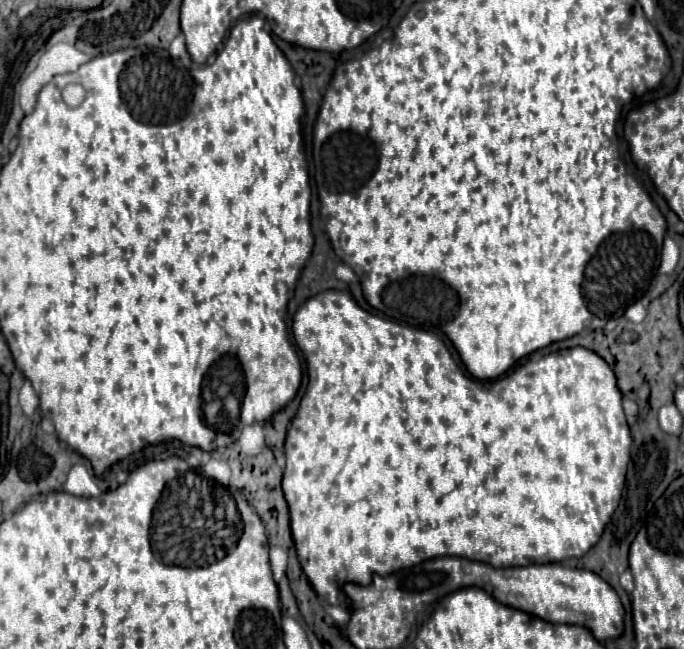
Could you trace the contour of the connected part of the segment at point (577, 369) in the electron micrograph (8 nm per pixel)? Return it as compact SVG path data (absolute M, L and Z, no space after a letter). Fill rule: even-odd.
M334 289L322 291L298 307L292 333L306 359L308 387L286 433L286 469L282 477L282 491L290 509L290 527L302 571L318 595L326 597L328 603L348 605L348 599L342 593L344 581L370 585L370 573L388 575L432 557L456 555L482 561L492 567L512 567L582 557L590 551L590 547L596 545L622 497L632 437L624 417L622 395L616 387L616 377L608 363L594 351L584 347L570 347L540 359L530 359L518 369L506 373L502 383L494 381L492 385L466 377L438 337L426 331L410 329L380 315L372 315L362 309L348 291ZM312 525L320 525L320 531L312 531Z

